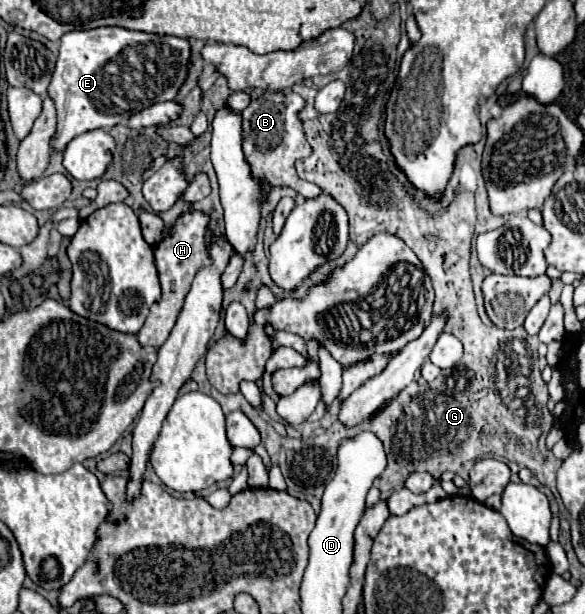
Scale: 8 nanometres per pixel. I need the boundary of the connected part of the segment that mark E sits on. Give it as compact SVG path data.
M97 27L65 33L47 91L57 105L53 151L63 151L73 137L85 131L111 129L157 101L175 99L189 75L189 65L191 45L181 37L131 31L125 27Z

